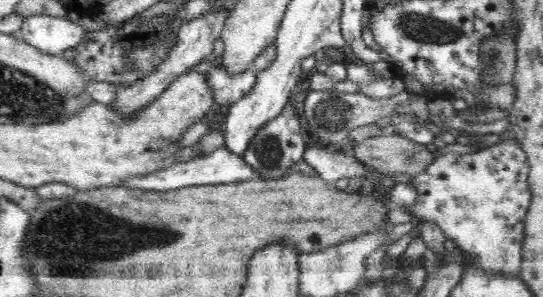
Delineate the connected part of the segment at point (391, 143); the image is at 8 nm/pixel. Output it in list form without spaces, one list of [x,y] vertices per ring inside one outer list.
[[[385,133],[361,140],[354,147],[353,155],[379,173],[406,173],[411,177],[425,171],[435,159],[425,145],[415,143],[399,133]]]

